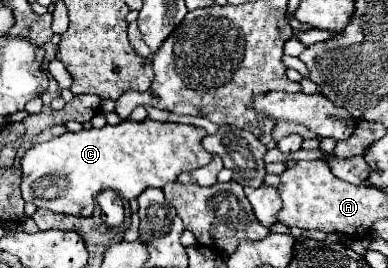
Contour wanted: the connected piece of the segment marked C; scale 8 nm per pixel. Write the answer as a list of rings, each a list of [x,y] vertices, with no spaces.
[[[152,119],[140,123],[122,121],[102,129],[64,133],[52,141],[32,145],[24,153],[20,161],[22,197],[42,209],[90,217],[96,209],[96,195],[106,189],[120,191],[122,197],[130,201],[148,187],[162,189],[174,183],[180,173],[210,163],[212,155],[200,145],[204,135],[204,129],[192,125],[158,123]]]

